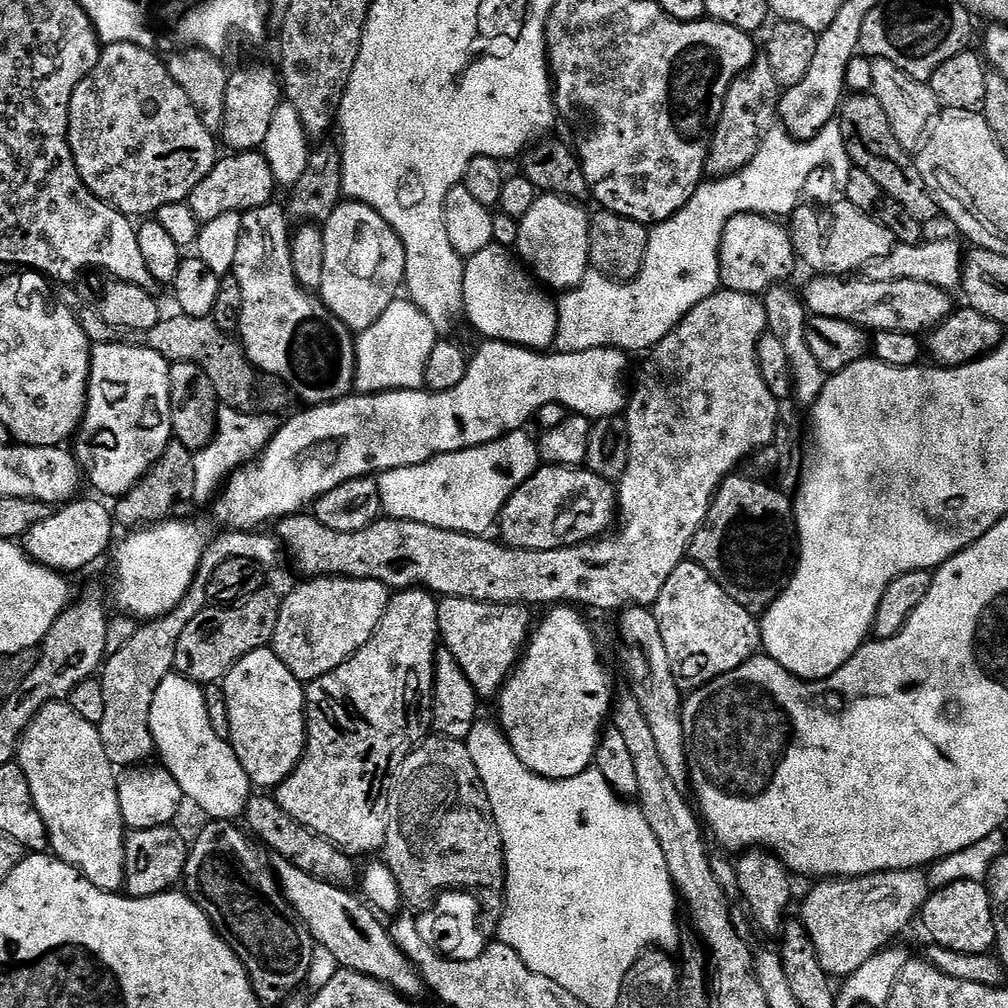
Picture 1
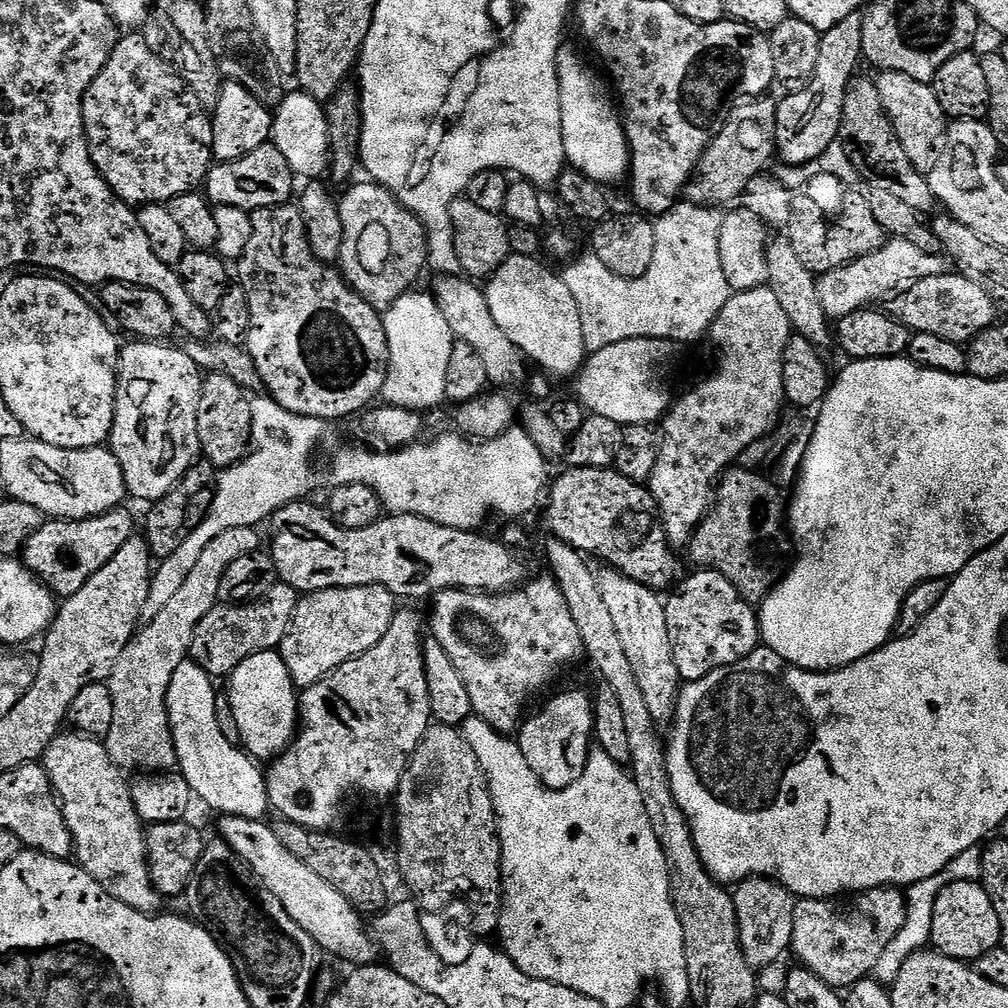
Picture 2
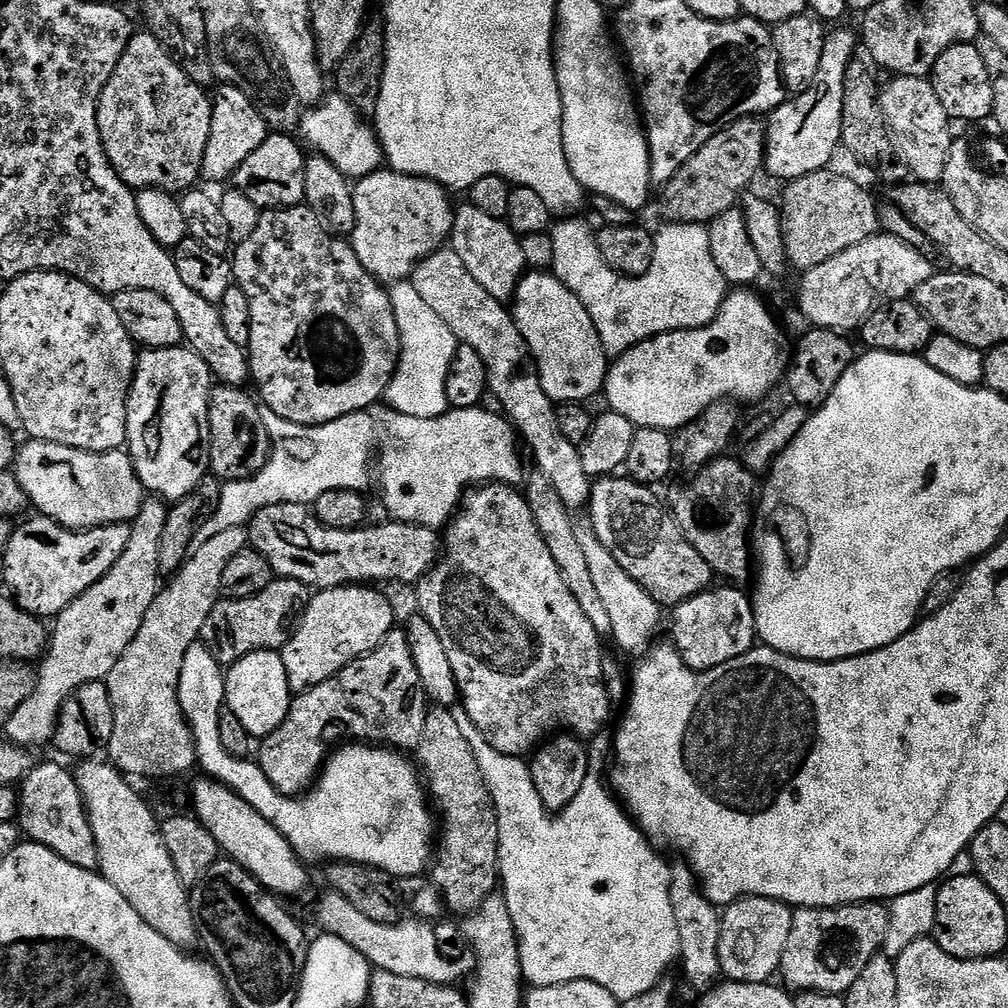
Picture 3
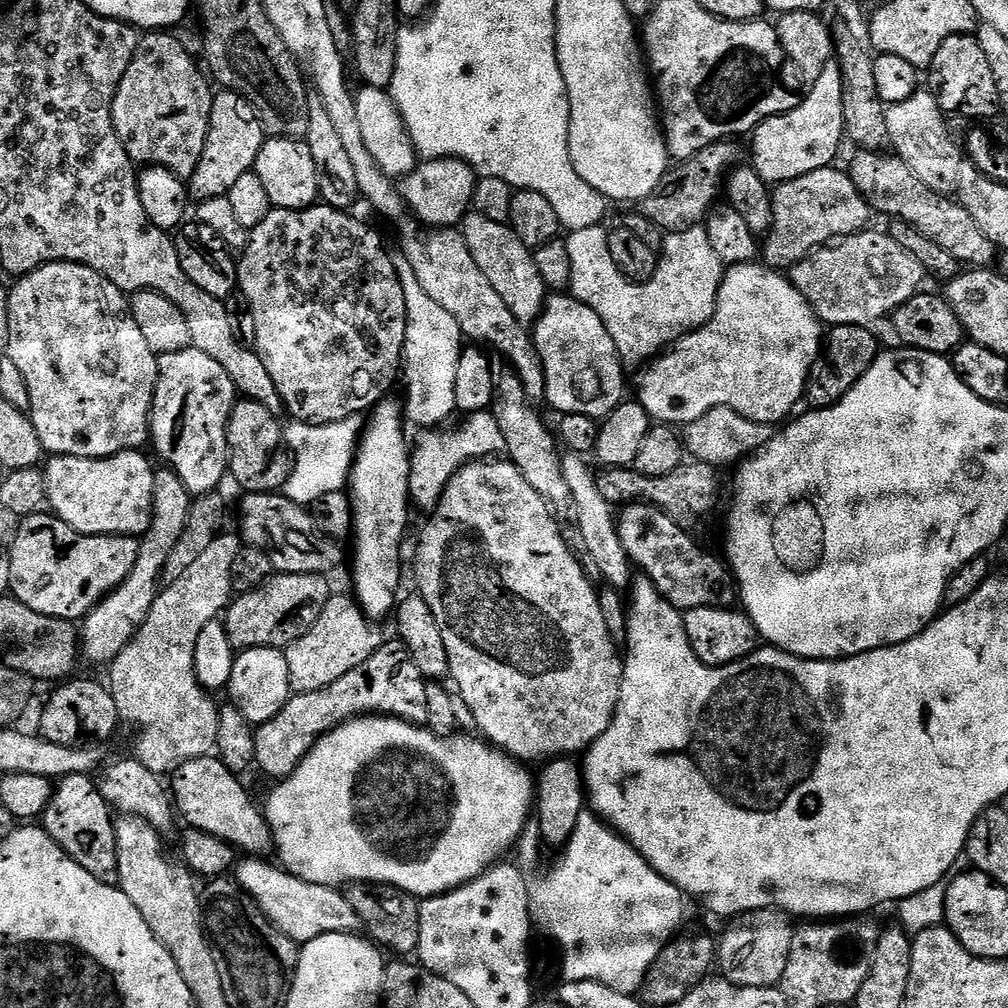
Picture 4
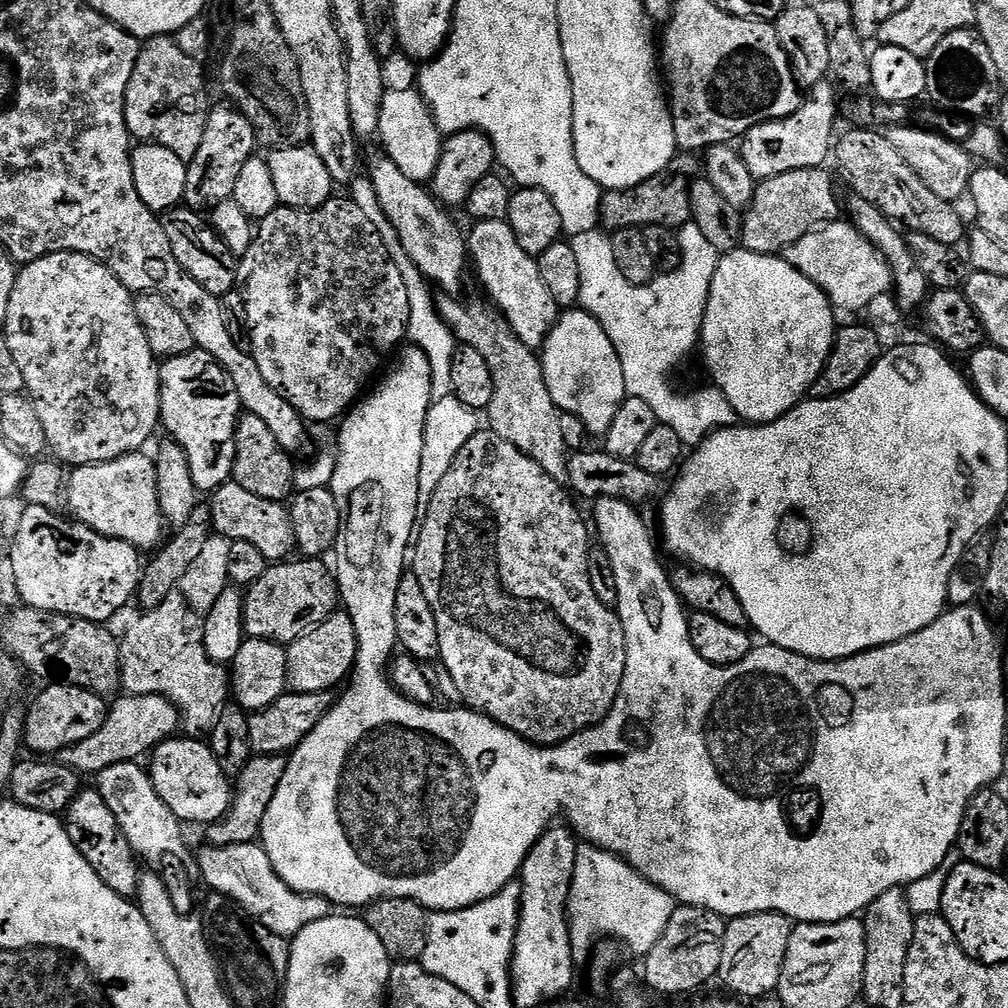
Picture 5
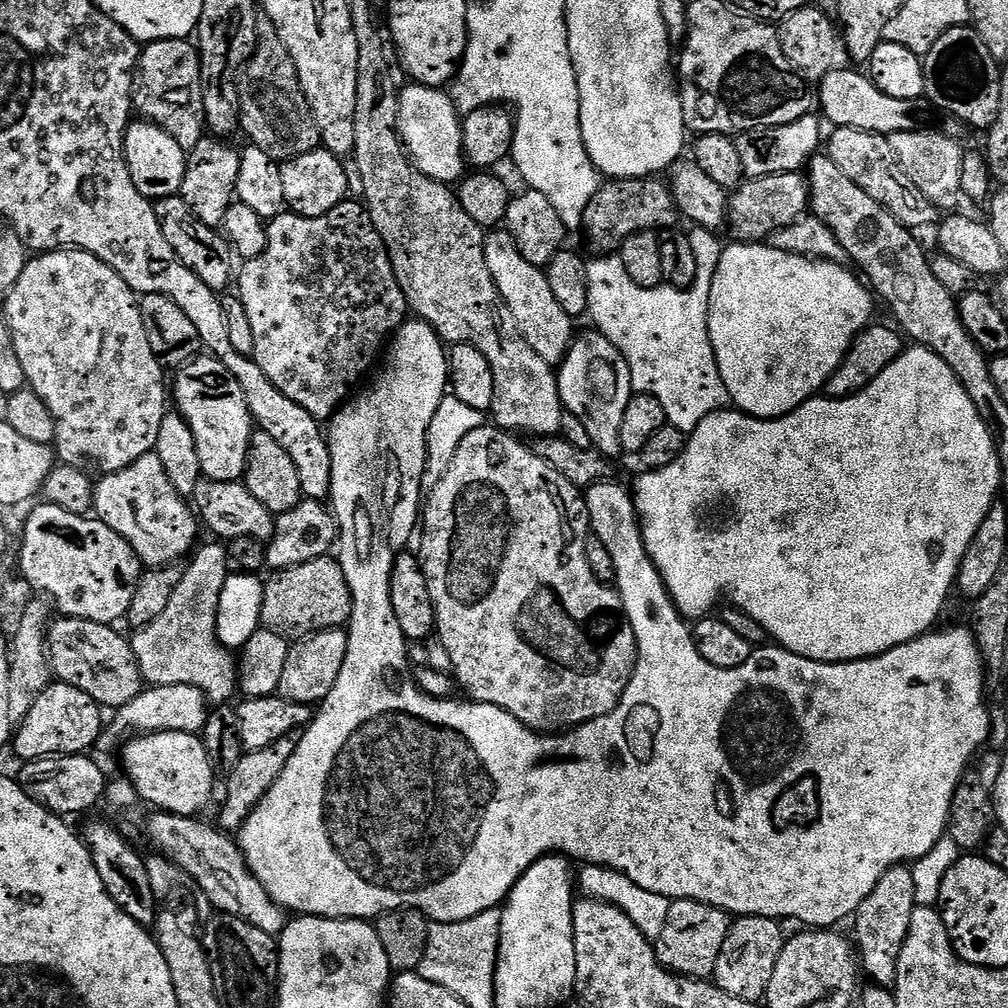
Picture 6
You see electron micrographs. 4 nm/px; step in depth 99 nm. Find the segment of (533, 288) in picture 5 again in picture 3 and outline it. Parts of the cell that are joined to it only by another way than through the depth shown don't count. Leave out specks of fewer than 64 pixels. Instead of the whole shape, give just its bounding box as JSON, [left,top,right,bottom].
[450,202,526,302]

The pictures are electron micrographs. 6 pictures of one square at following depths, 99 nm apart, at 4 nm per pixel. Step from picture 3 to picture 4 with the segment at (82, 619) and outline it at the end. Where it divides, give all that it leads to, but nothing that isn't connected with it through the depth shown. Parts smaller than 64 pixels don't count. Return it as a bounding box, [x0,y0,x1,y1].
[78,466,194,665]

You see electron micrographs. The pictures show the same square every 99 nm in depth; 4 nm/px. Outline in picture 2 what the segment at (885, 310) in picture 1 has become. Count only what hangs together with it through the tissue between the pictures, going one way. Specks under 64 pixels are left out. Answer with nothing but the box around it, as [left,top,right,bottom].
[887,274,998,346]

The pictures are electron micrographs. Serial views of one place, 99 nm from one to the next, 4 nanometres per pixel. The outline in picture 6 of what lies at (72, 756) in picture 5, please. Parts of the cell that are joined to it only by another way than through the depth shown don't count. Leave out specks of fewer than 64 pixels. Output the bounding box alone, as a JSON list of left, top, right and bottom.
[98,686,210,752]

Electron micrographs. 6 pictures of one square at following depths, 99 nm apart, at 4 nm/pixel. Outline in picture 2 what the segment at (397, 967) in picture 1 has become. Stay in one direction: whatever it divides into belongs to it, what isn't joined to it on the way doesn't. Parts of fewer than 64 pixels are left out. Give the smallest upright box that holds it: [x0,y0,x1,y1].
[219,815,378,966]

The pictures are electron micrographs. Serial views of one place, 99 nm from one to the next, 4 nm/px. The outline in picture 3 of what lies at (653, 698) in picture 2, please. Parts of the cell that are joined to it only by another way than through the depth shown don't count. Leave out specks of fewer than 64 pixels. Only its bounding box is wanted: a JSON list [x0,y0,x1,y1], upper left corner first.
[576,523,661,658]

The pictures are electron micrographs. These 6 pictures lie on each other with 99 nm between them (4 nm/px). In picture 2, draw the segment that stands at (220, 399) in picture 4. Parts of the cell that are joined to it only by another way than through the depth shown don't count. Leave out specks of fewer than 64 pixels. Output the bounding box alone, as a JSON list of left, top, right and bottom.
[110,342,204,502]

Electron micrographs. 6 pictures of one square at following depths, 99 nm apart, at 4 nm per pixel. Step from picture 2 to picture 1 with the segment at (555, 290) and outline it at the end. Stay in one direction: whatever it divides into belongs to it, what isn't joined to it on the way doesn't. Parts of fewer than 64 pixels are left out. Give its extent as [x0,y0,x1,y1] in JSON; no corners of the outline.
[463,243,560,350]

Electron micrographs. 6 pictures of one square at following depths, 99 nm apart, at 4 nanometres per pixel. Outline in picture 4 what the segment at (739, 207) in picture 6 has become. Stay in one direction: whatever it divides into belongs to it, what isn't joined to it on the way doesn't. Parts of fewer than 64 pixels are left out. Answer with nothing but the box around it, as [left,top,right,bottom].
[762,166,874,270]

